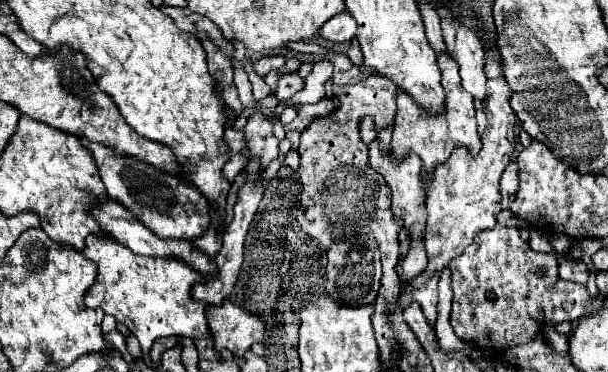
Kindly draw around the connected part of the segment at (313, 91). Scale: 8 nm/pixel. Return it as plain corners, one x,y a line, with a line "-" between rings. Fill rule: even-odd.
318,61
314,63
313,69
306,77
306,87
297,92
290,100
280,102
275,109
275,114
281,114
285,105
308,105
318,103
324,97
324,85
332,77
332,63
330,61

